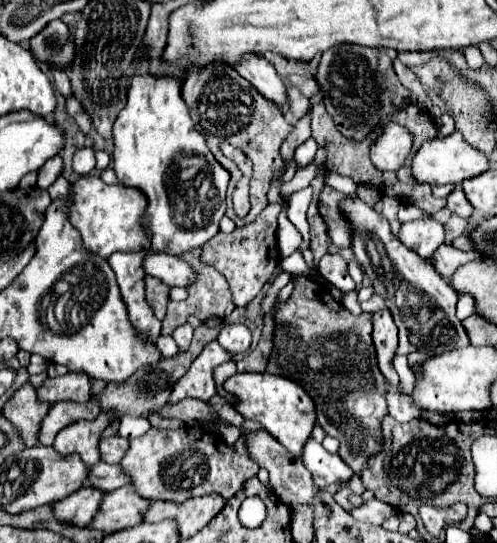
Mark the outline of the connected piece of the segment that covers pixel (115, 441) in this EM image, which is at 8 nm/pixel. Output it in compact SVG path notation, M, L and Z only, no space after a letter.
M119 435L101 439L101 443L99 443L101 461L105 461L109 465L117 465L121 461L121 457L127 453L127 445L129 445L129 441L119 437Z

